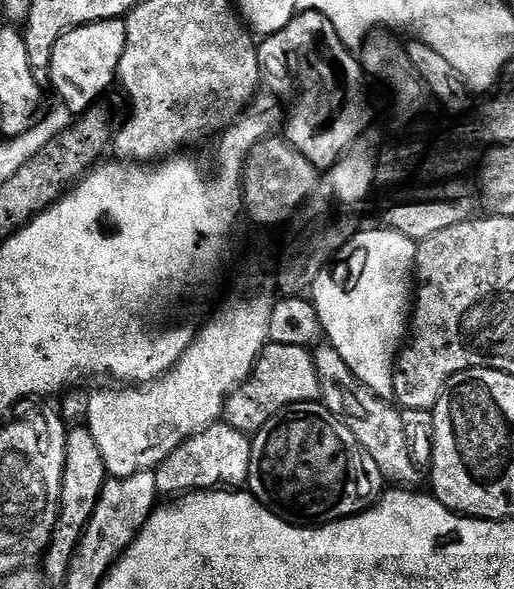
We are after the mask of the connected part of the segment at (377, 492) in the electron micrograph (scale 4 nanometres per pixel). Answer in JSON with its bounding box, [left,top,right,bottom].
[248,402,384,526]

